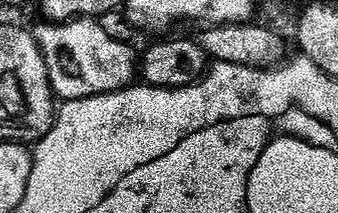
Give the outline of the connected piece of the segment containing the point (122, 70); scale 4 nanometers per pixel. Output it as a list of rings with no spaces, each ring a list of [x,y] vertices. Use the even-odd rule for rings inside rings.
[[[74,18],[62,22],[42,22],[33,35],[49,74],[51,91],[60,101],[84,100],[105,92],[120,92],[137,80],[137,52],[126,40],[114,40],[101,30],[98,19]]]

